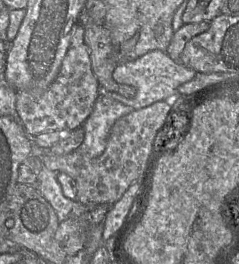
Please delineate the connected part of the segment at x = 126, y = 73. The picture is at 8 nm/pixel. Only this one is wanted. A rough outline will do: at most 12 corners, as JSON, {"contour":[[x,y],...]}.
{"contour":[[153,50],[120,63],[112,77],[135,96],[103,93],[141,109],[175,98],[196,71]]}

